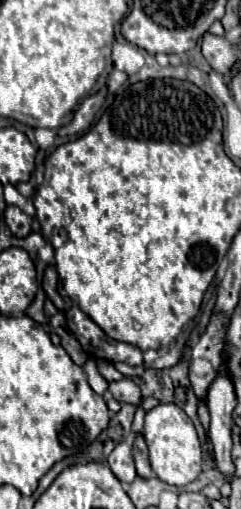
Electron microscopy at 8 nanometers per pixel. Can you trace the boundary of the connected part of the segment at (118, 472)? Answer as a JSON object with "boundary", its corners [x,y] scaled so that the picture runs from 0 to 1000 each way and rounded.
{"boundary":[[[494,870],[444,898],[444,910],[469,933],[510,949],[544,949],[568,937],[560,906],[552,906],[552,878],[535,870]]]}

